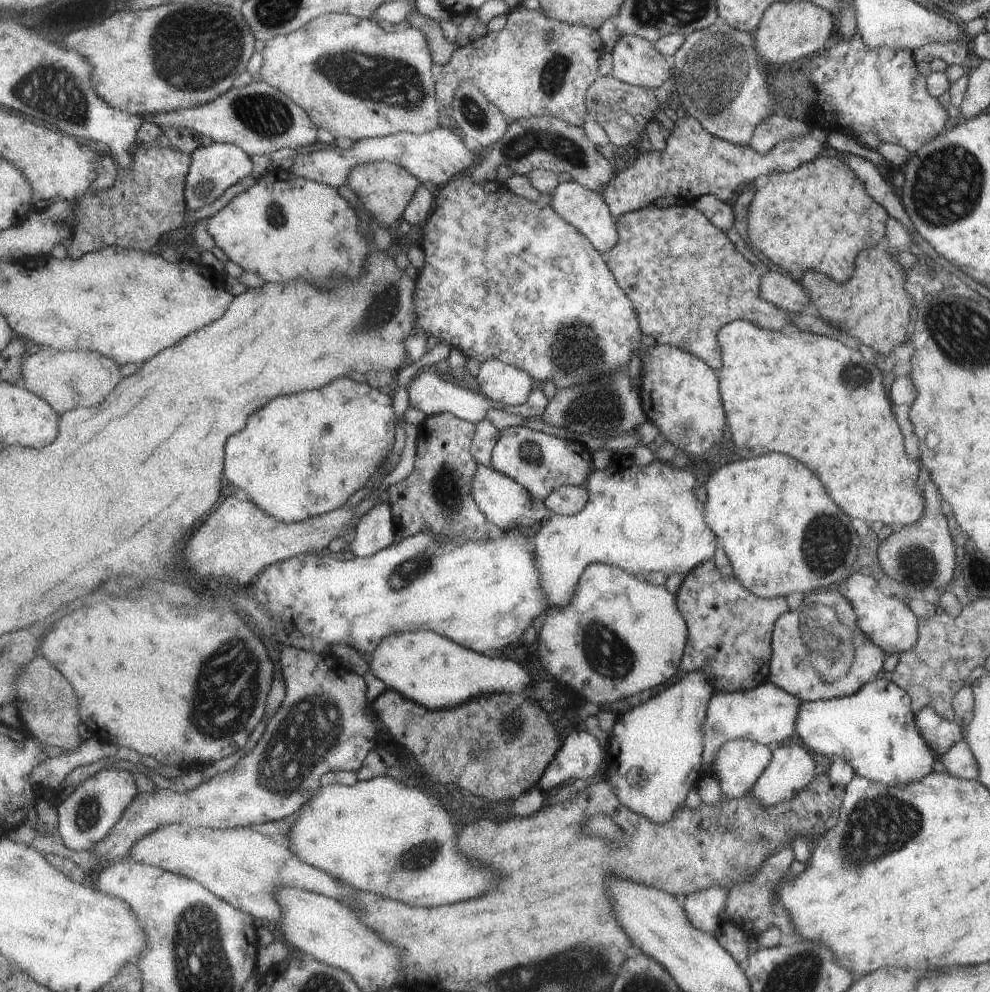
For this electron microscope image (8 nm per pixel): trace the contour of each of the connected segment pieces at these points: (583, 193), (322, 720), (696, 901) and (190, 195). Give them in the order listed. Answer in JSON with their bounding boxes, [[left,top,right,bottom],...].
[[547,180,618,256],[88,647,394,874],[681,887,728,935],[187,143,253,210]]

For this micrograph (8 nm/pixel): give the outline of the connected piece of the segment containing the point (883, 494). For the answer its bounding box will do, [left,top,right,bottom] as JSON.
[715,319,922,527]

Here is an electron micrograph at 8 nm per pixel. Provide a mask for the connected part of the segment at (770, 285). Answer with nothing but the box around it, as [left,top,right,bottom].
[758,271,809,313]

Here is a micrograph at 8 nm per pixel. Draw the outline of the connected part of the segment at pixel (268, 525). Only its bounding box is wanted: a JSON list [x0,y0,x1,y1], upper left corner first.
[184,498,354,584]

